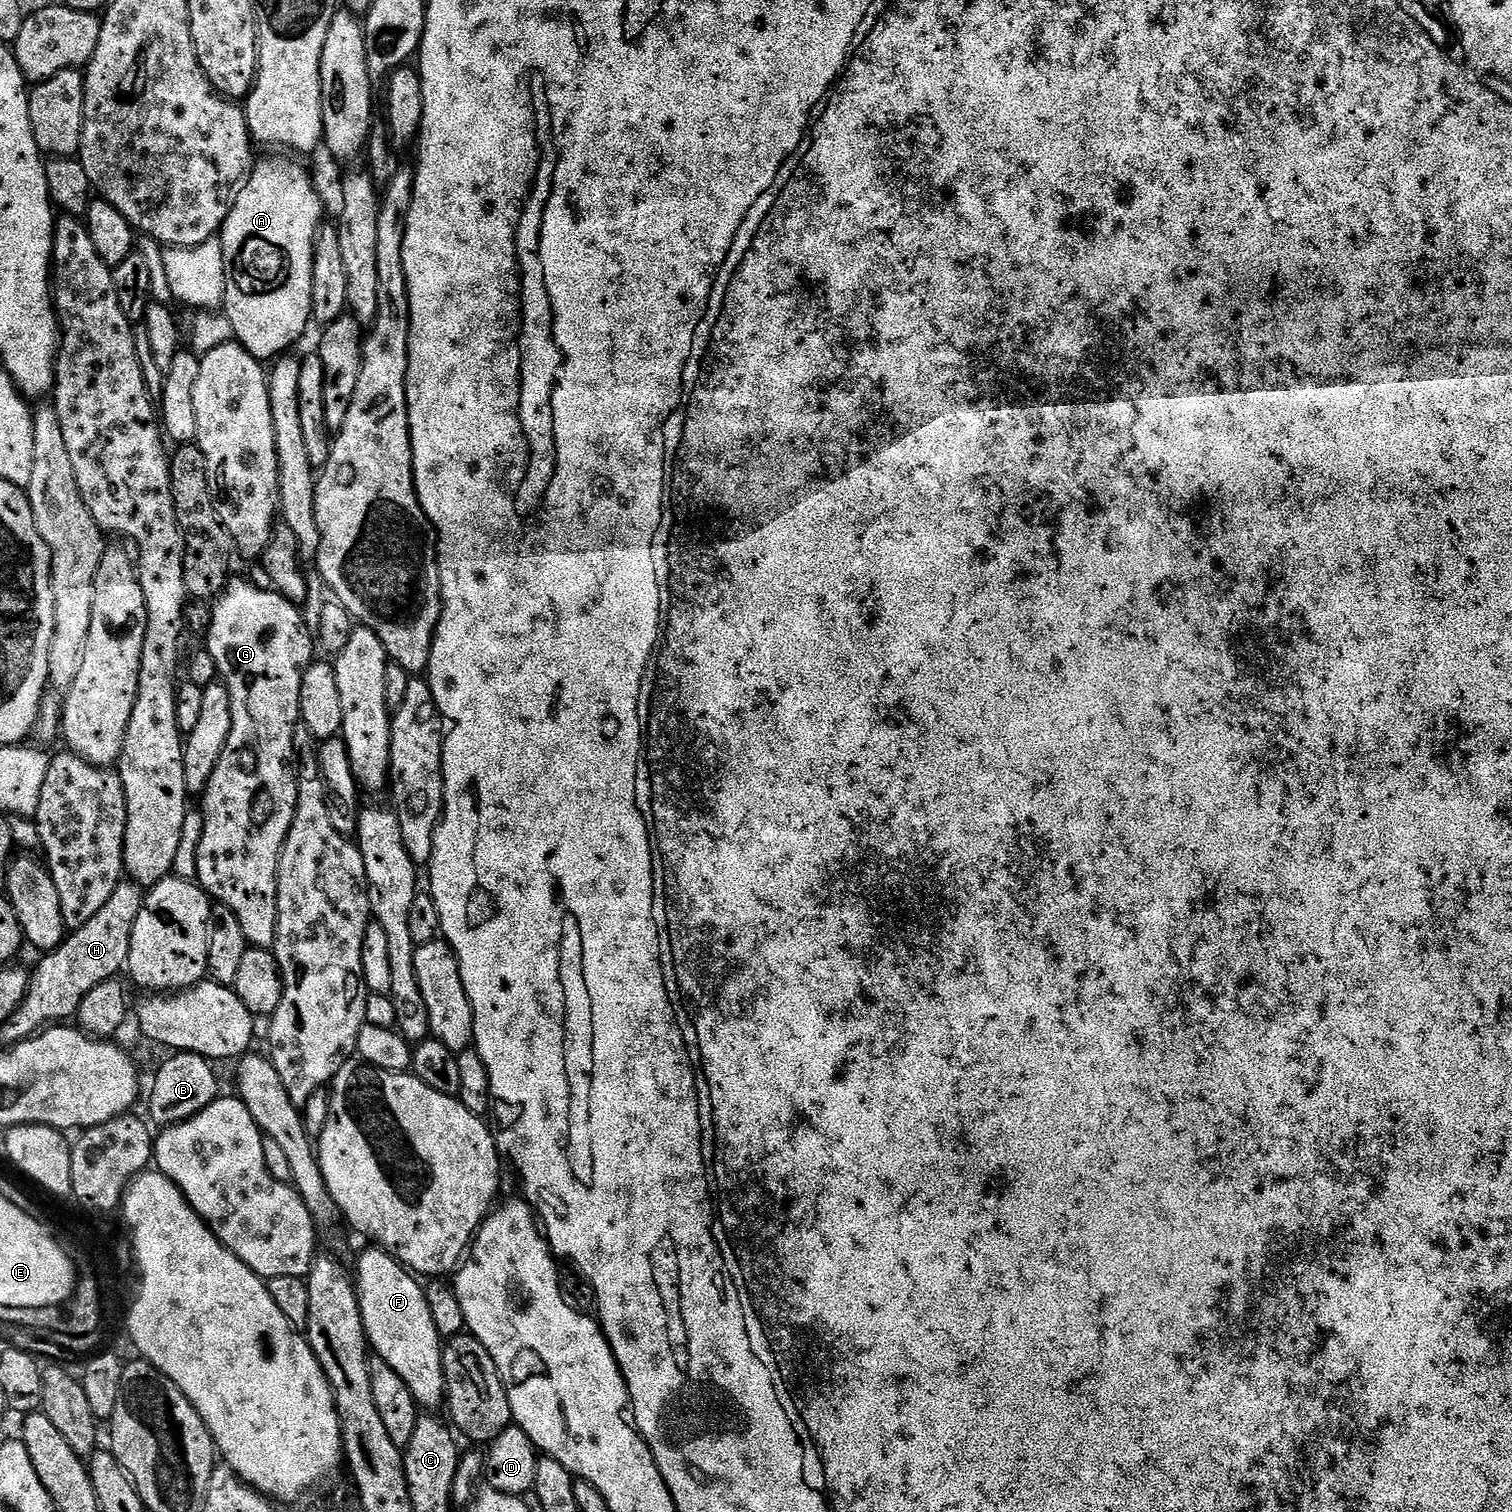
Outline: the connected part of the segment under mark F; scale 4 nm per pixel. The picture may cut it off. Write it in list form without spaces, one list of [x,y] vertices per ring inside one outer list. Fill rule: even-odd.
[[[368,1246],[360,1256],[354,1270],[356,1297],[360,1300],[360,1313],[364,1329],[368,1335],[371,1351],[380,1356],[390,1366],[394,1366],[398,1378],[410,1386],[410,1394],[414,1394],[417,1405],[424,1410],[436,1410],[445,1403],[444,1371],[442,1370],[442,1337],[434,1326],[434,1318],[430,1314],[428,1299],[424,1293],[425,1285],[404,1265],[399,1264],[389,1252],[379,1246]]]

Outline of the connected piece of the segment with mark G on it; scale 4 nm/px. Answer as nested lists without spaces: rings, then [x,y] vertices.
[[[236,578],[229,579],[224,591],[220,593],[211,608],[212,621],[208,624],[206,651],[210,654],[210,658],[214,658],[214,666],[219,679],[228,685],[232,721],[230,722],[230,738],[226,738],[226,750],[222,750],[222,754],[218,758],[218,766],[214,766],[214,774],[210,774],[210,782],[204,787],[202,793],[204,801],[198,804],[198,810],[202,814],[204,825],[202,826],[202,842],[198,842],[198,870],[196,871],[195,883],[199,884],[207,896],[215,903],[234,910],[234,915],[242,926],[242,934],[246,934],[251,947],[272,950],[276,946],[276,927],[278,926],[278,862],[282,854],[282,846],[286,842],[286,834],[294,822],[296,803],[298,802],[298,786],[296,785],[298,772],[294,767],[292,739],[294,738],[294,730],[297,724],[301,723],[300,687],[302,686],[302,678],[300,673],[309,664],[313,663],[314,636],[309,625],[308,628],[304,625],[304,620],[300,617],[301,609],[299,607],[292,605],[285,596],[280,595],[275,590],[270,592],[258,590],[246,578],[240,578],[240,580],[236,580]]]

